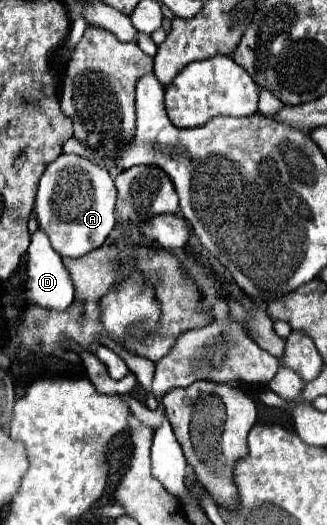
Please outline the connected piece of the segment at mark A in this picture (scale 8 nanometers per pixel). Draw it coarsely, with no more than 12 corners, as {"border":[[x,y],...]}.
{"border":[[61,154],[35,196],[63,258],[105,244],[117,190],[103,166]]}

